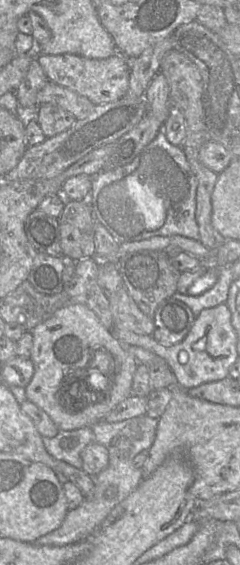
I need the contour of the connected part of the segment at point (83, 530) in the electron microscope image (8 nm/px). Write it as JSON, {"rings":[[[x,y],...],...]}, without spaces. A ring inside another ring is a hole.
{"rings":[[[141,415],[114,423],[100,421],[92,427],[59,430],[58,434],[54,437],[44,437],[43,444],[47,452],[55,459],[64,461],[75,468],[82,468],[80,453],[86,445],[92,442],[97,442],[108,449],[109,464],[94,477],[93,495],[86,498],[77,508],[69,510],[64,521],[57,529],[40,537],[33,543],[37,545],[64,546],[77,543],[89,537],[100,526],[112,509],[122,502],[144,479],[141,468],[134,466],[133,459],[137,454],[151,447],[157,425],[158,419]],[[65,439],[73,440],[74,448],[64,449],[62,441]]]}

